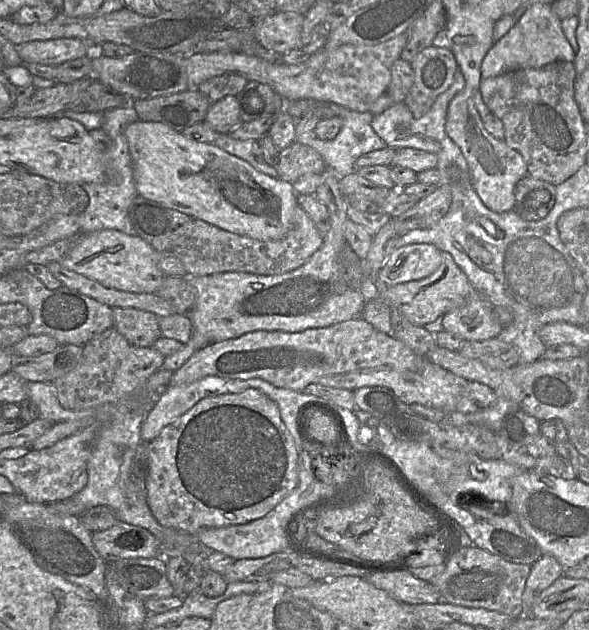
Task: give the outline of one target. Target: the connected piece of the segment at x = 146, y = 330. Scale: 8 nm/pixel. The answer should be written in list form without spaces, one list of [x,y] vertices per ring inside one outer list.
[[[112,308],[113,327],[136,347],[151,347],[161,336],[159,317],[135,308]]]

